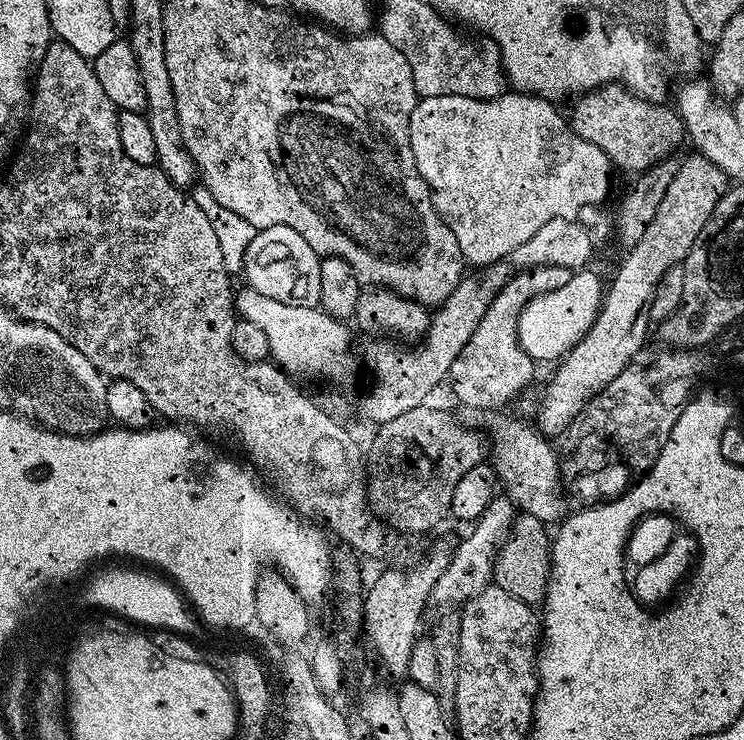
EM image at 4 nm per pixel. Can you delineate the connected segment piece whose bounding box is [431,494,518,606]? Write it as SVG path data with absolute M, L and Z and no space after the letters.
M497 494L492 497L486 510L475 521L472 533L459 545L452 549L450 566L442 570L442 578L434 582L434 590L431 599L437 601L440 606L460 606L470 598L474 598L486 587L493 583L492 567L494 566L496 554L504 544L506 537L512 531L512 524L518 515L518 508L507 495Z

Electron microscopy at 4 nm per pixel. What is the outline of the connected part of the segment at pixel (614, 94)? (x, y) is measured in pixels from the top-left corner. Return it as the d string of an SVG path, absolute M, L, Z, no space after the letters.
M603 84L601 88L596 88L593 92L583 93L583 95L581 95L579 99L577 99L573 104L576 105L574 105L572 108L572 116L570 115L570 126L572 127L572 129L574 129L574 131L576 131L582 138L586 138L586 142L594 142L594 146L598 146L600 149L602 149L608 156L609 161L611 161L611 163L615 165L615 167L617 164L618 167L625 168L626 171L632 172L631 174L642 173L648 168L653 168L658 162L669 159L669 157L673 155L672 151L674 151L680 143L685 143L686 133L684 130L684 123L682 122L675 107L668 105L667 108L667 103L664 102L641 100L640 97L628 91L628 89L625 88L623 84Z

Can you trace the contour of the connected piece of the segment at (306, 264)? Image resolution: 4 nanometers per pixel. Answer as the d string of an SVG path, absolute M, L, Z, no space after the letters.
M270 226L260 228L245 250L242 263L242 275L247 283L258 294L266 294L266 298L274 298L278 302L312 306L317 303L318 293L315 284L320 281L321 257L298 234L298 230L290 230L290 226Z

